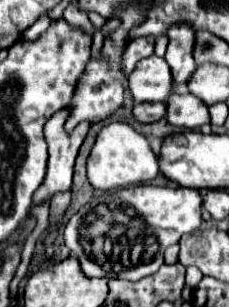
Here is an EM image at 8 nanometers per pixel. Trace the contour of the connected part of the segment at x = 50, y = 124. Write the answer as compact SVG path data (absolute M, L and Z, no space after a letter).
M62 108L54 114L44 126L44 138L48 142L48 174L34 194L34 204L52 198L60 190L68 190L72 186L74 160L80 150L80 144L90 128L90 122L80 122L72 132L64 128L70 116L70 108Z

